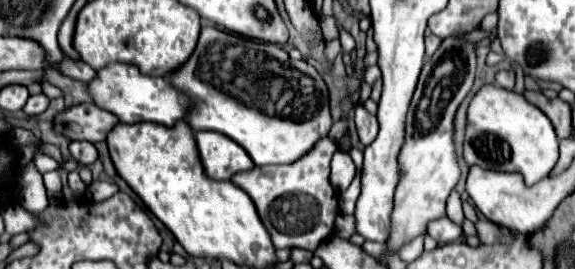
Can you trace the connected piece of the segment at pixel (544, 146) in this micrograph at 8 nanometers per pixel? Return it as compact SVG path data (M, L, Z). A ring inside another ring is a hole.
M483 85L467 107L463 159L467 165L479 165L483 169L521 173L525 183L533 185L555 167L559 159L559 139L551 121L523 95L501 89L499 85Z

